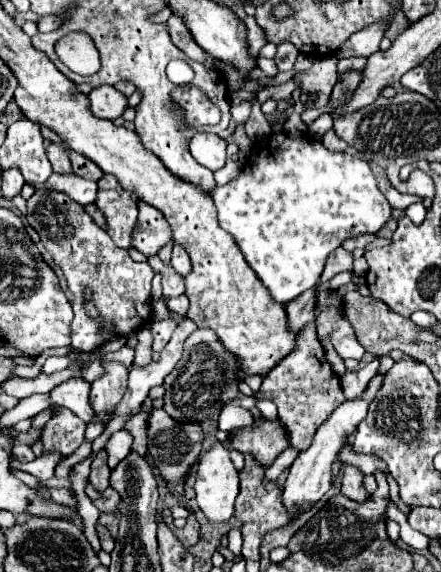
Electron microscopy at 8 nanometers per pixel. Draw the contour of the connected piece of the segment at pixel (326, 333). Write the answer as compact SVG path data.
M316 286L316 312L318 340L330 340L342 358L362 360L364 348L344 316L344 294L326 286Z

